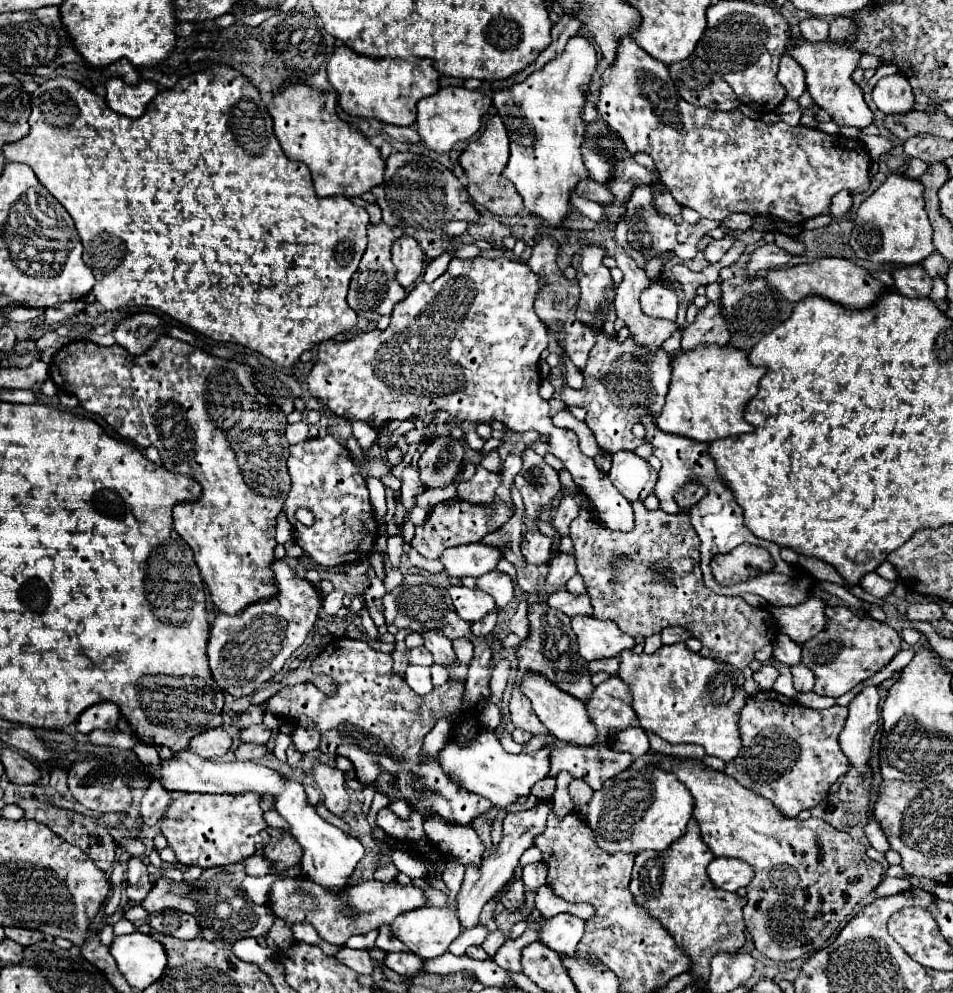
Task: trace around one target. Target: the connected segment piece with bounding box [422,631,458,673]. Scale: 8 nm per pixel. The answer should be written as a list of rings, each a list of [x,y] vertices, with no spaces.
[[[426,631],[426,633],[422,633],[422,637],[424,637],[424,647],[434,655],[434,663],[446,667],[452,673],[454,667],[458,665],[452,641],[434,631]]]

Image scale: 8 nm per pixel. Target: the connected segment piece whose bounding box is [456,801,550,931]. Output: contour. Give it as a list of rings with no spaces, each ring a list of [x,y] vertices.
[[[550,801],[538,803],[536,807],[522,811],[522,813],[508,813],[504,819],[504,835],[502,835],[502,841],[498,845],[498,851],[492,857],[484,859],[478,867],[472,867],[472,865],[466,867],[466,875],[464,875],[462,887],[460,887],[458,897],[456,897],[456,913],[458,913],[458,921],[462,925],[462,931],[478,925],[478,917],[480,917],[482,907],[494,897],[494,893],[498,889],[502,889],[502,885],[506,885],[512,879],[514,869],[518,867],[518,859],[522,857],[522,853],[530,845],[534,845],[534,837],[544,831],[548,811],[550,811]]]

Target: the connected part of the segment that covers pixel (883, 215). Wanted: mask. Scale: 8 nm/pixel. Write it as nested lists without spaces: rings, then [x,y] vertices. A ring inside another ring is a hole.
[[[890,173],[888,179],[862,201],[856,211],[854,229],[850,233],[850,247],[856,257],[874,263],[914,265],[924,261],[932,251],[932,225],[924,209],[924,185],[904,173]]]

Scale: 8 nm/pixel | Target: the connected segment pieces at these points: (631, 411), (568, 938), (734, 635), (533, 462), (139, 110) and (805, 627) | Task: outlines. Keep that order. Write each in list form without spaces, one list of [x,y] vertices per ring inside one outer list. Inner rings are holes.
[[[598,329],[598,341],[590,351],[590,361],[584,369],[584,387],[582,389],[570,389],[568,385],[562,387],[560,397],[568,407],[584,407],[586,409],[586,425],[596,437],[596,443],[606,453],[618,453],[624,449],[636,449],[644,441],[636,439],[632,435],[632,425],[642,421],[642,413],[652,413],[652,417],[658,417],[664,405],[664,397],[668,393],[672,375],[672,357],[660,347],[654,353],[642,353],[642,345],[632,341],[632,337],[624,339],[624,343],[618,341],[618,335],[610,337],[604,329]]]
[[[554,915],[538,919],[526,917],[526,923],[538,925],[538,941],[556,951],[558,955],[574,955],[578,941],[584,935],[584,921],[574,915]]]
[[[688,483],[675,495],[680,507],[680,515],[668,515],[660,509],[650,511],[642,501],[632,501],[632,509],[636,513],[636,527],[630,533],[620,533],[606,529],[600,517],[592,517],[592,513],[580,507],[578,517],[570,525],[570,539],[576,549],[578,573],[584,577],[588,595],[592,599],[594,617],[614,621],[620,631],[632,637],[650,637],[660,633],[664,627],[678,625],[690,631],[702,643],[700,655],[730,663],[736,669],[746,669],[754,661],[754,653],[762,647],[770,645],[776,637],[776,623],[768,611],[760,611],[758,607],[750,607],[748,603],[740,603],[740,597],[724,597],[708,591],[702,583],[702,571],[698,567],[698,549],[700,541],[690,525],[688,509],[706,495],[706,487],[698,483]]]
[[[524,449],[522,461],[524,467],[514,483],[524,497],[528,521],[536,523],[538,515],[560,495],[560,481],[558,473],[534,449]]]
[[[120,77],[110,79],[106,89],[108,89],[106,101],[110,109],[128,117],[142,117],[142,113],[146,111],[146,105],[158,95],[158,85],[152,81],[126,85]]]
[[[810,595],[808,601],[796,607],[774,607],[772,615],[776,617],[782,631],[790,631],[790,639],[796,643],[806,643],[818,631],[824,629],[826,617],[826,601],[818,595]]]

